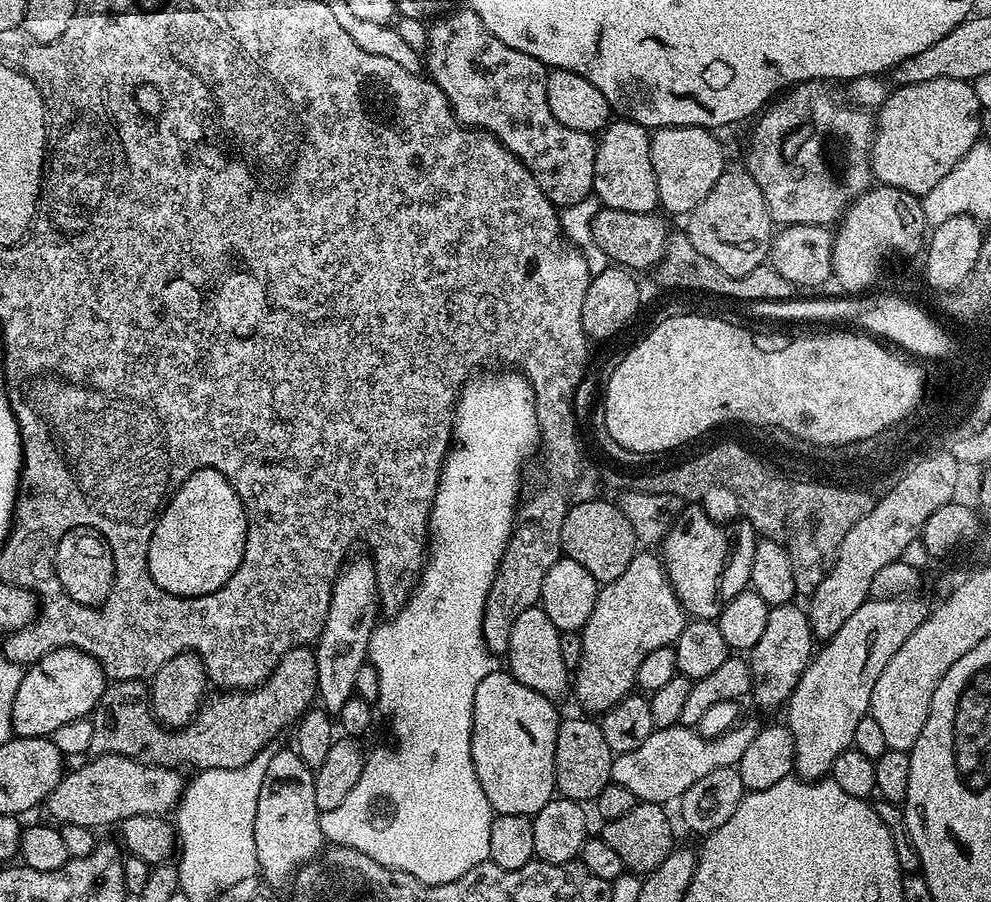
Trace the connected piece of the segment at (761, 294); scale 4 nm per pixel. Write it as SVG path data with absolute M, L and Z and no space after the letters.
M673 231L669 235L664 259L656 265L654 275L668 288L689 288L692 292L709 292L712 296L729 296L732 300L742 300L742 302L791 300L794 296L794 285L786 278L782 278L782 274L778 274L778 270L774 270L771 263L760 264L745 276L731 276L718 270L718 266L710 262L710 258L698 254L698 250L694 250L690 238L683 231Z

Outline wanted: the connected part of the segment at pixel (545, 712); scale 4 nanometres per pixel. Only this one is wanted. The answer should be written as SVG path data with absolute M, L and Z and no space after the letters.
M497 670L486 674L482 682L478 682L478 690L474 690L474 710L472 711L472 741L470 750L474 758L474 770L478 774L478 782L482 782L482 790L486 790L486 798L490 802L493 813L505 816L535 816L542 806L546 806L556 792L556 739L561 713L556 713L557 705L553 701L542 698L530 686L522 686L518 678L514 678L507 670Z

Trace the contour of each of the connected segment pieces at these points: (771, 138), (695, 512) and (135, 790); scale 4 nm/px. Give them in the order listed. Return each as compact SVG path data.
M818 80L797 84L787 89L752 128L746 171L758 182L777 225L835 225L849 205L873 187L873 113L846 102L843 95L836 96L832 88L831 83Z
M685 507L672 531L665 534L658 555L666 565L672 586L680 597L680 605L689 617L716 620L720 612L743 588L749 587L750 562L754 562L754 546L758 534L751 526L736 529L716 523L703 507Z
M93 755L89 764L65 771L58 786L49 794L46 809L57 825L73 824L101 830L107 824L119 825L121 820L134 814L164 816L177 807L186 785L183 771L164 768L161 764L144 764L128 756Z

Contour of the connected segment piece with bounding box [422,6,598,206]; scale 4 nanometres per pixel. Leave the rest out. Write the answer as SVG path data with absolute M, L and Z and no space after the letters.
M471 6L458 8L428 24L428 44L422 53L427 79L435 82L442 94L446 94L452 112L461 124L473 130L489 132L495 140L502 142L502 146L506 146L506 150L510 150L510 154L517 156L526 166L526 170L534 174L534 182L542 186L542 190L552 199L553 204L577 204L593 195L597 137L590 132L570 130L562 126L558 118L554 118L550 102L546 98L549 69L542 62L538 62L538 58L530 58L530 54L522 54L522 50L506 46L502 38L494 38L494 34L486 30L482 18L478 18Z

